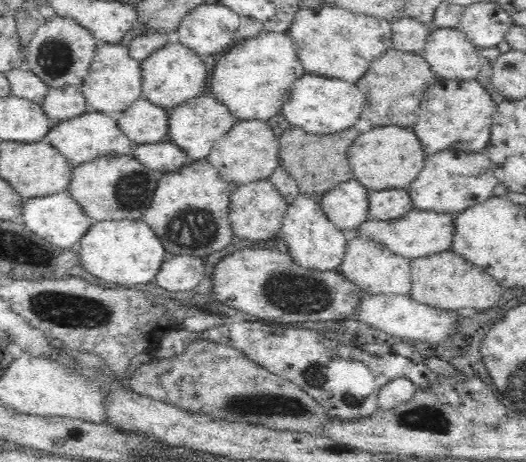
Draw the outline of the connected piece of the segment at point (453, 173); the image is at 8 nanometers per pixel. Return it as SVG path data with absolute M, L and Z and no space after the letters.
M441 151L427 156L427 164L411 182L409 194L417 210L459 214L493 198L493 190L499 184L500 180L491 172L485 151Z

